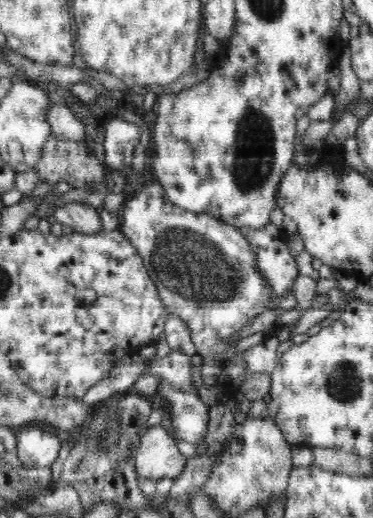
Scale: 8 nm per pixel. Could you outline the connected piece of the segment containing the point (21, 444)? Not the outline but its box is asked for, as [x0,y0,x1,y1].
[17,427,62,467]

